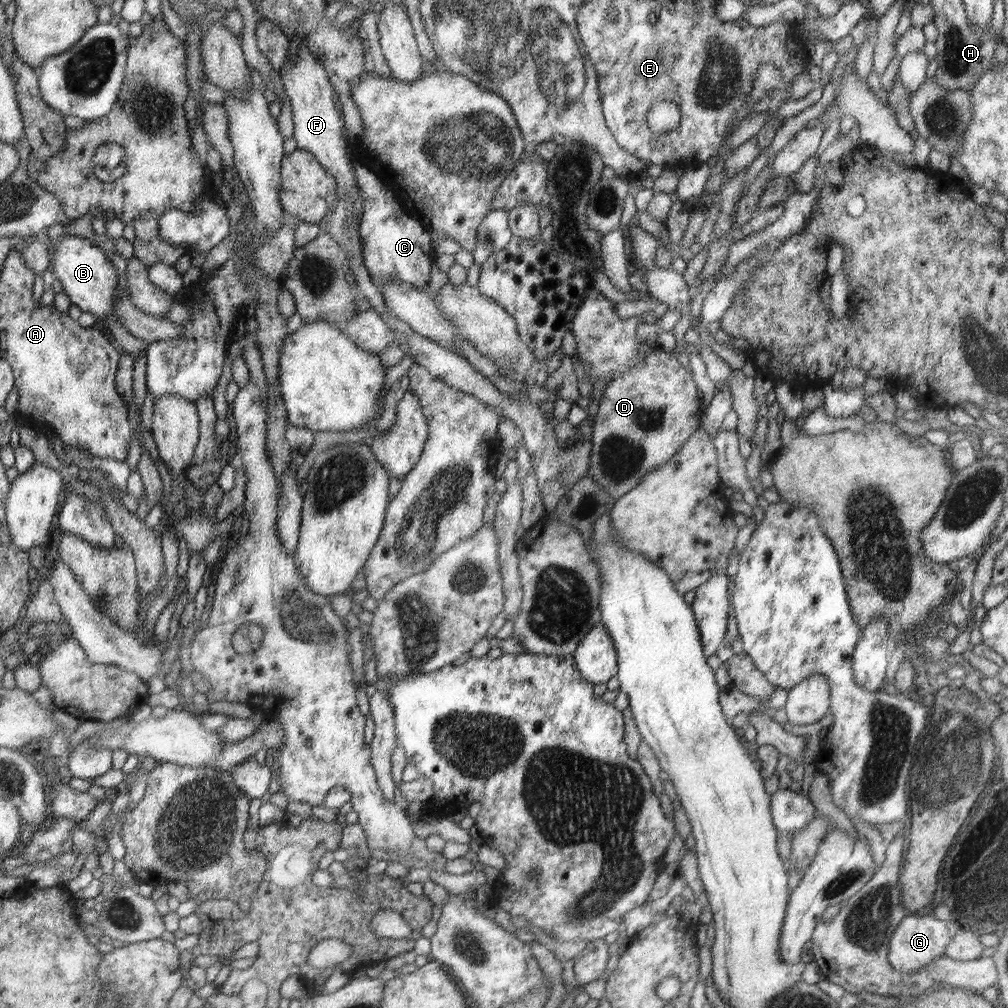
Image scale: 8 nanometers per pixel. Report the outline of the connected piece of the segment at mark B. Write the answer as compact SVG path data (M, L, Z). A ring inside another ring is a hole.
M64 233L57 240L54 251L49 251L50 267L53 273L62 283L71 304L78 306L82 313L89 312L94 318L97 318L98 324L104 326L103 318L105 318L105 314L113 312L113 304L117 300L119 290L118 272L116 272L114 264L98 246L90 244L90 239L84 240L79 236Z

